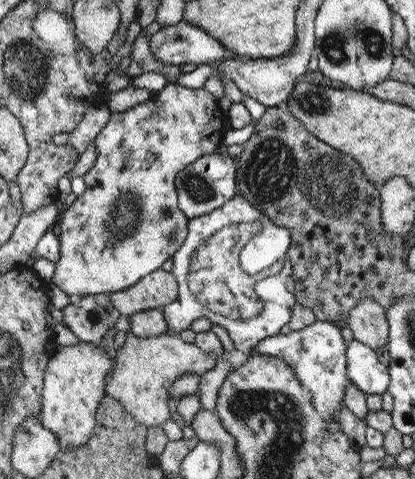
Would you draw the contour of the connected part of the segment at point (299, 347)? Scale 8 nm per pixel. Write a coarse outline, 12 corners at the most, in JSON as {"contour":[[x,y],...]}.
{"contour":[[329,321],[263,339],[327,423],[345,407],[347,359]]}

